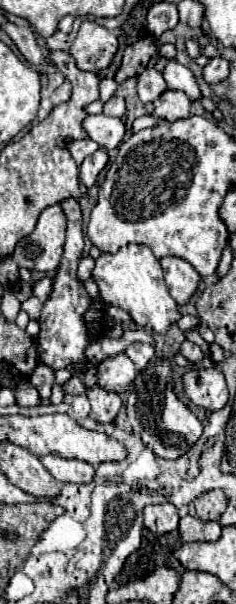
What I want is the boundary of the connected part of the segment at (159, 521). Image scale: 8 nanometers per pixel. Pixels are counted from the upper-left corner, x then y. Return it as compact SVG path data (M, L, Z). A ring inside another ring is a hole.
M172 503L164 505L146 505L144 507L144 525L154 535L164 535L178 529L178 511Z

